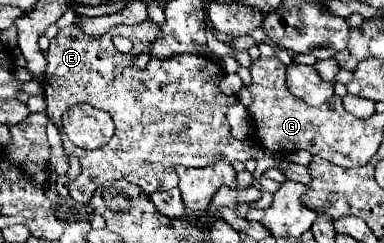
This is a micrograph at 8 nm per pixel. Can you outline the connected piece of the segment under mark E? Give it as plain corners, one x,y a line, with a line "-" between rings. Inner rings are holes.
152,19
132,25
130,29
120,25
106,33
106,37
86,37
78,25
70,25
60,29
56,39
50,41
48,51
44,51
48,61
42,83
44,97
48,115
60,133
64,135
62,115
74,103
102,107
116,123
112,143
106,143
96,151
74,147
64,135
66,155
74,155
82,163
80,175
68,185
72,199
80,203
88,203
94,189
106,181
126,179
142,187
146,193
168,191
178,185
176,165
206,167
216,161
244,163
256,157
256,145
252,141
234,139
230,125
226,125
226,107
236,101
236,97
224,97
224,93
220,93
218,83
224,77
224,69
218,63
202,55
184,53
174,55
164,63
154,59
146,69
132,67
132,61
142,49
148,49
146,45
158,35
160,29
-
114,35
132,39
134,47
128,55
114,47

